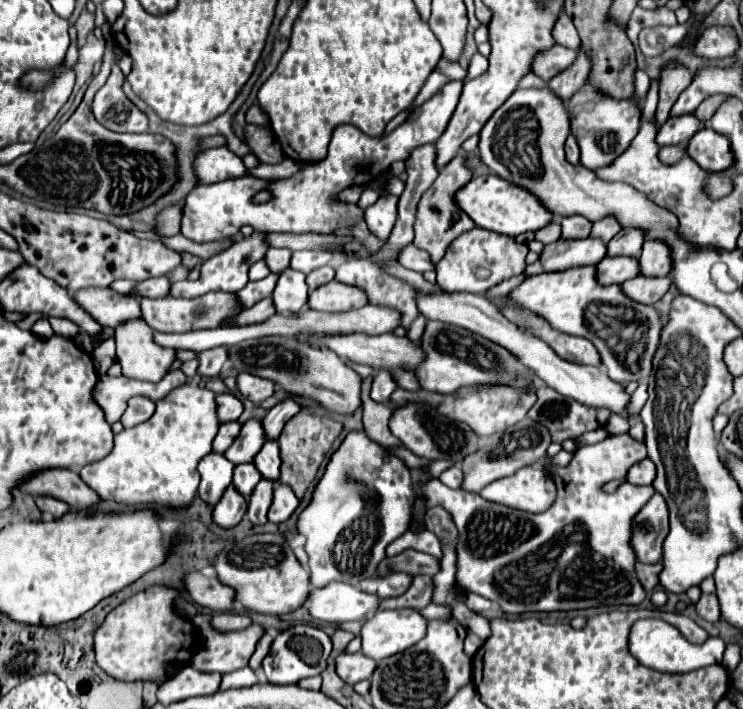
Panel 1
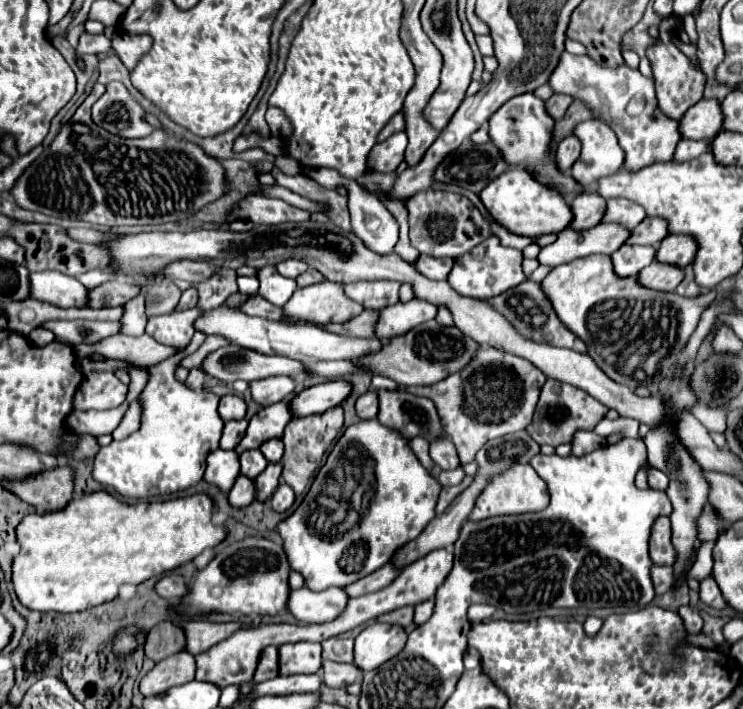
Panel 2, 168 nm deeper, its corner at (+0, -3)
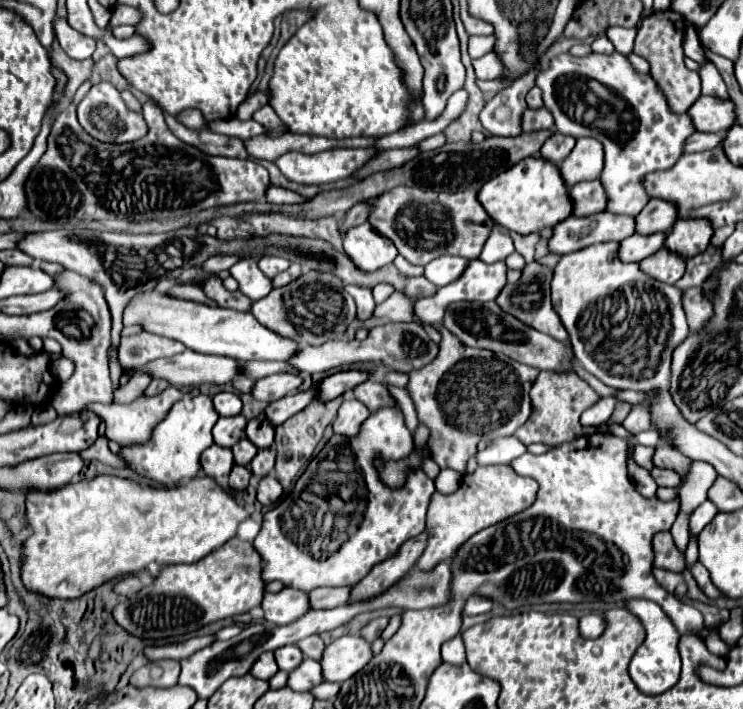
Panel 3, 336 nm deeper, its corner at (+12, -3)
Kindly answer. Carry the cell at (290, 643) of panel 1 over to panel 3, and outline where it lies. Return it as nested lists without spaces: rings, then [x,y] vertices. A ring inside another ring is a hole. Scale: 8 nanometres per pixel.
[[[284,646],[284,648],[278,648],[274,652],[276,656],[276,662],[278,662],[278,668],[284,670],[284,672],[292,672],[294,668],[300,666],[300,662],[304,660],[302,652],[298,646]]]

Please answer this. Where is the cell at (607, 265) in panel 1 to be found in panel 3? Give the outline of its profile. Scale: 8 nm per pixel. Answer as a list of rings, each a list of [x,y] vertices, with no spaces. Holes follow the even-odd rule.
[[[632,234],[628,240],[620,242],[618,256],[624,262],[640,262],[646,256],[658,252],[664,244],[664,238],[666,238],[666,234],[650,234],[650,236]]]

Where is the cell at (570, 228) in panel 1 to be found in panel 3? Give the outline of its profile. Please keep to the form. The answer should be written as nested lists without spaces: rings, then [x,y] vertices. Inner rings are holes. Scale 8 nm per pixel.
[[[600,180],[580,182],[570,190],[570,198],[574,204],[574,216],[590,216],[602,212],[606,208],[606,194]]]

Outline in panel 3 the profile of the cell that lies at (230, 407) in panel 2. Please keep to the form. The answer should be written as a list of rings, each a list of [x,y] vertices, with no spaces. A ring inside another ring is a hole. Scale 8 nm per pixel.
[[[220,392],[214,396],[214,408],[220,416],[236,416],[242,410],[242,400],[234,392]]]

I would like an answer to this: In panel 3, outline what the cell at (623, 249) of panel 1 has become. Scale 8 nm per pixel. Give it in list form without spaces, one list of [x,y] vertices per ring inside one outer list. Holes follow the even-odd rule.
[[[652,198],[644,206],[640,216],[636,216],[636,232],[642,236],[656,234],[656,232],[666,234],[672,228],[674,220],[676,220],[676,206],[666,200]]]

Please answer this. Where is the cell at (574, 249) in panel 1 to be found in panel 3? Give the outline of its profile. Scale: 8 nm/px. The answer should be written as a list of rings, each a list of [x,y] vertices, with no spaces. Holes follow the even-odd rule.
[[[598,212],[596,216],[568,216],[554,228],[548,240],[550,254],[570,254],[600,242],[620,242],[634,234],[634,218],[618,216],[610,212]]]

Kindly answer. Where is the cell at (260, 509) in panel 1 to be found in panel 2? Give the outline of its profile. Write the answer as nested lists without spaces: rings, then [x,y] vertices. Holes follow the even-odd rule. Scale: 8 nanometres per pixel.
[[[270,462],[264,468],[264,472],[254,480],[256,482],[256,498],[258,500],[264,502],[264,500],[268,500],[274,494],[274,490],[280,484],[280,474],[282,474],[282,464],[280,462],[276,462],[276,464]]]

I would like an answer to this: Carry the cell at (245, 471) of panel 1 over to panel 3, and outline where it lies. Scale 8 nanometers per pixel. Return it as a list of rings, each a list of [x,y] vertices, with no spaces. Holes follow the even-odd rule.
[[[244,438],[244,440],[240,440],[238,444],[232,446],[232,454],[234,454],[236,464],[248,466],[250,460],[256,456],[256,452],[258,452],[258,448],[252,442],[248,442],[248,438]]]

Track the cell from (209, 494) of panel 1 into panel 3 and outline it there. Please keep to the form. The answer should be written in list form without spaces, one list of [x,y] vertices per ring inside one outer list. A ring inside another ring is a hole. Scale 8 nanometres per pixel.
[[[212,444],[210,448],[206,448],[202,452],[200,464],[202,464],[202,470],[204,470],[206,476],[218,480],[218,478],[230,474],[230,470],[234,466],[234,460],[232,460],[232,452],[228,448]]]

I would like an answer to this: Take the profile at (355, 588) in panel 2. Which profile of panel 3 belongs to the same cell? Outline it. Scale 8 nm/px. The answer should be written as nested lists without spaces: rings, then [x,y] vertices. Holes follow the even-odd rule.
[[[348,586],[348,588],[316,588],[308,594],[310,606],[312,608],[336,608],[336,606],[348,604],[350,590],[352,590],[352,586]]]

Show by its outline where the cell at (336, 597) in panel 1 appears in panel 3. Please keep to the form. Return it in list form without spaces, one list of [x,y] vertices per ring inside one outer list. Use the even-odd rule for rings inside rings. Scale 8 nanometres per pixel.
[[[284,588],[276,594],[268,592],[262,600],[264,618],[272,624],[290,624],[310,610],[308,594],[296,588]]]

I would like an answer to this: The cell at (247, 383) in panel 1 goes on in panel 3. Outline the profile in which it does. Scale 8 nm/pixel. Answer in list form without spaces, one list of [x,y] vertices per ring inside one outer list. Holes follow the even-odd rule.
[[[272,374],[272,376],[260,378],[260,380],[254,382],[252,396],[256,400],[274,402],[274,400],[286,396],[286,394],[294,394],[300,384],[302,384],[302,376],[294,376],[294,374]]]

